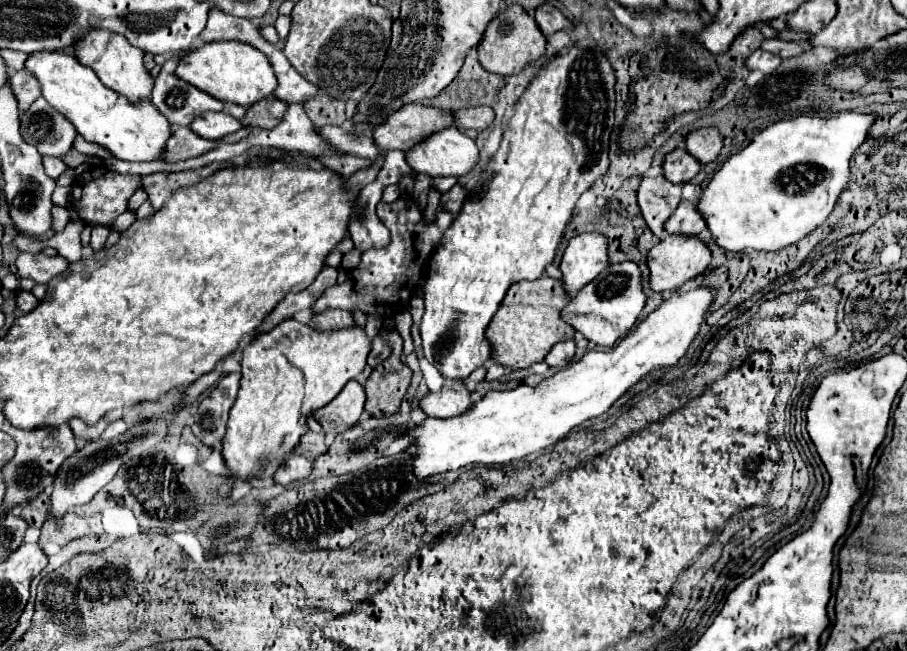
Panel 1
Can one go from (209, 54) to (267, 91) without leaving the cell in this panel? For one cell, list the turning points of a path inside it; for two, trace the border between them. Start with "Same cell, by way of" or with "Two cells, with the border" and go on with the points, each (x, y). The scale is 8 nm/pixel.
Same cell, by way of (215, 69), (255, 82)

